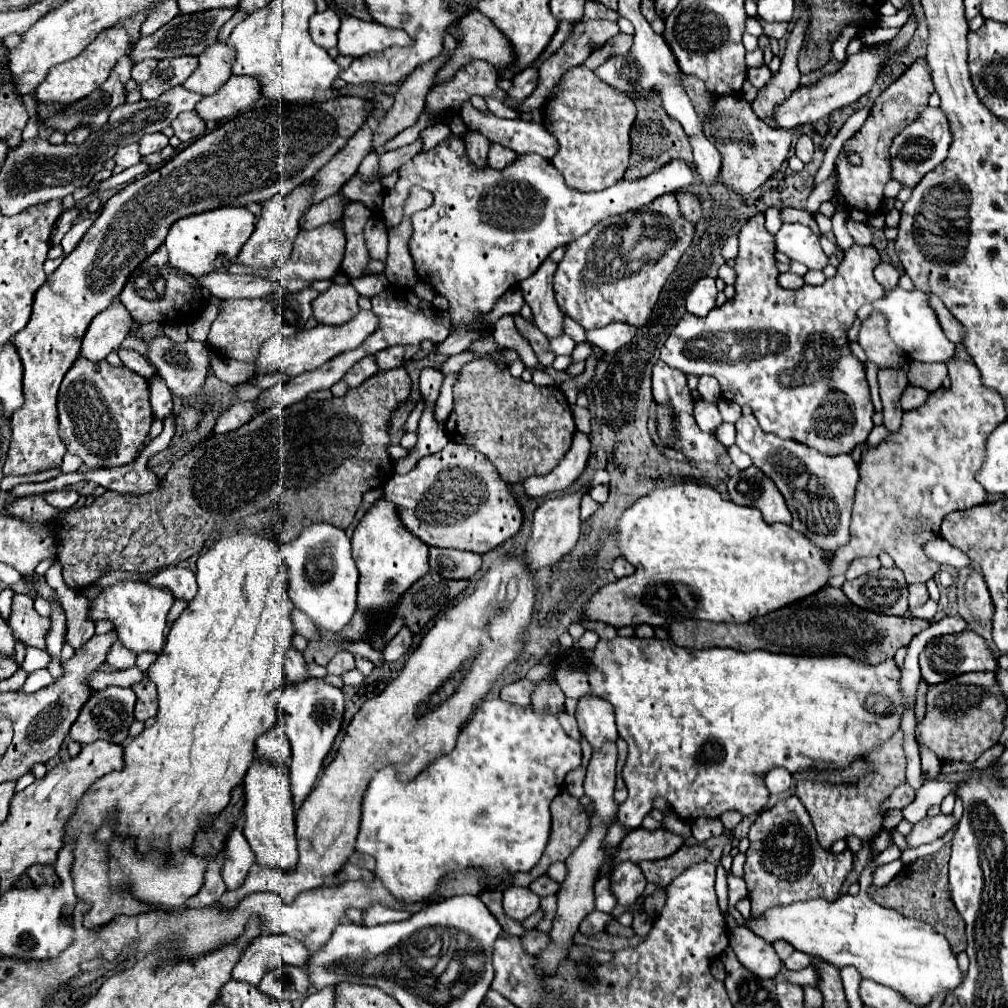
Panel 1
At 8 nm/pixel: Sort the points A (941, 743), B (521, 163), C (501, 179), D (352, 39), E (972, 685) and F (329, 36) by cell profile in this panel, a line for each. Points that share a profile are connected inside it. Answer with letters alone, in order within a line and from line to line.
A E
B C
D
F

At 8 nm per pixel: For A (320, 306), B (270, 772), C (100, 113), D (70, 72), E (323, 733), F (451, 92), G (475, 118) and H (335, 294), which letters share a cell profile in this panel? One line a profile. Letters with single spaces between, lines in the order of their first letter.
A H
B
C
D
E
F
G

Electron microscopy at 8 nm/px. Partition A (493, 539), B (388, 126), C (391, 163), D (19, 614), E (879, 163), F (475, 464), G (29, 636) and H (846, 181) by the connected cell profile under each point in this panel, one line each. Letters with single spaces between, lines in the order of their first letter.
A F
B
C
D G
E H

